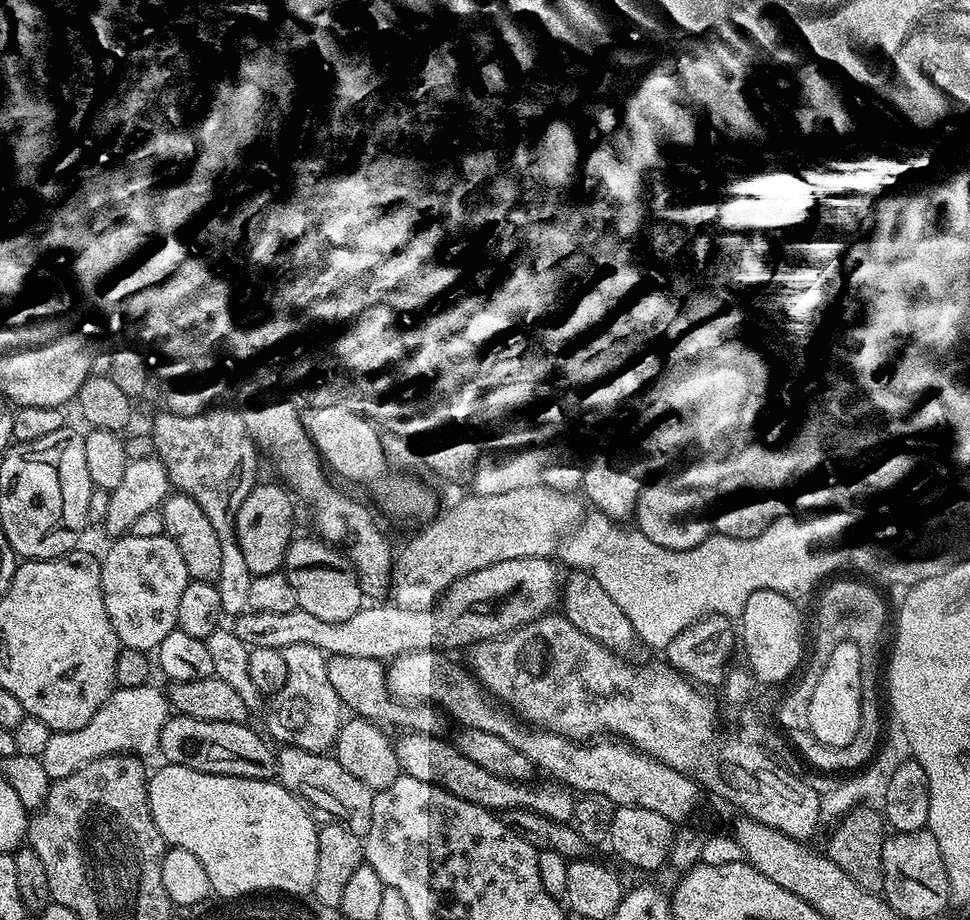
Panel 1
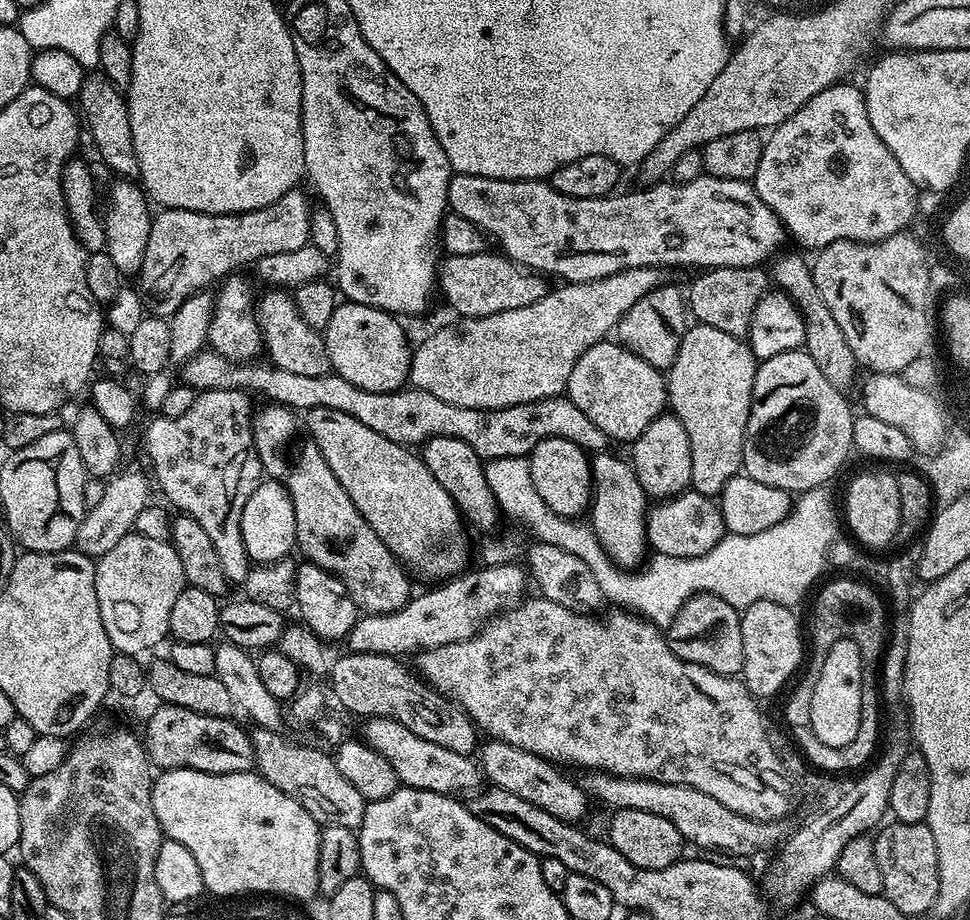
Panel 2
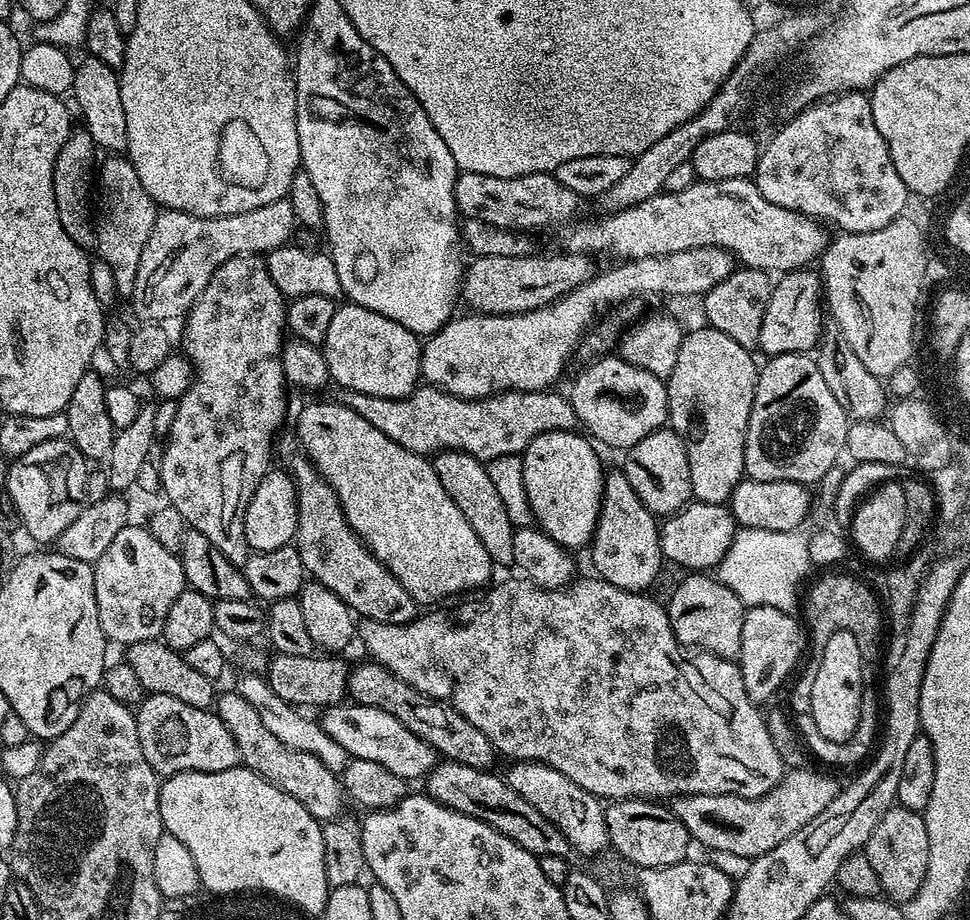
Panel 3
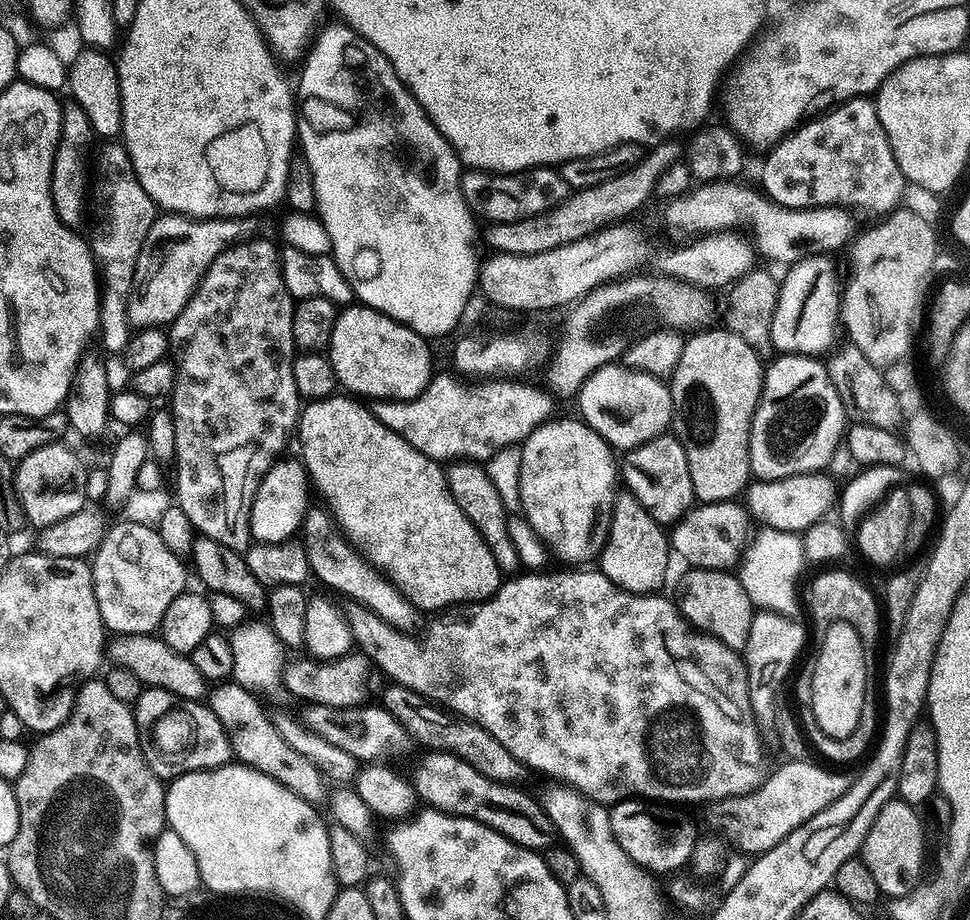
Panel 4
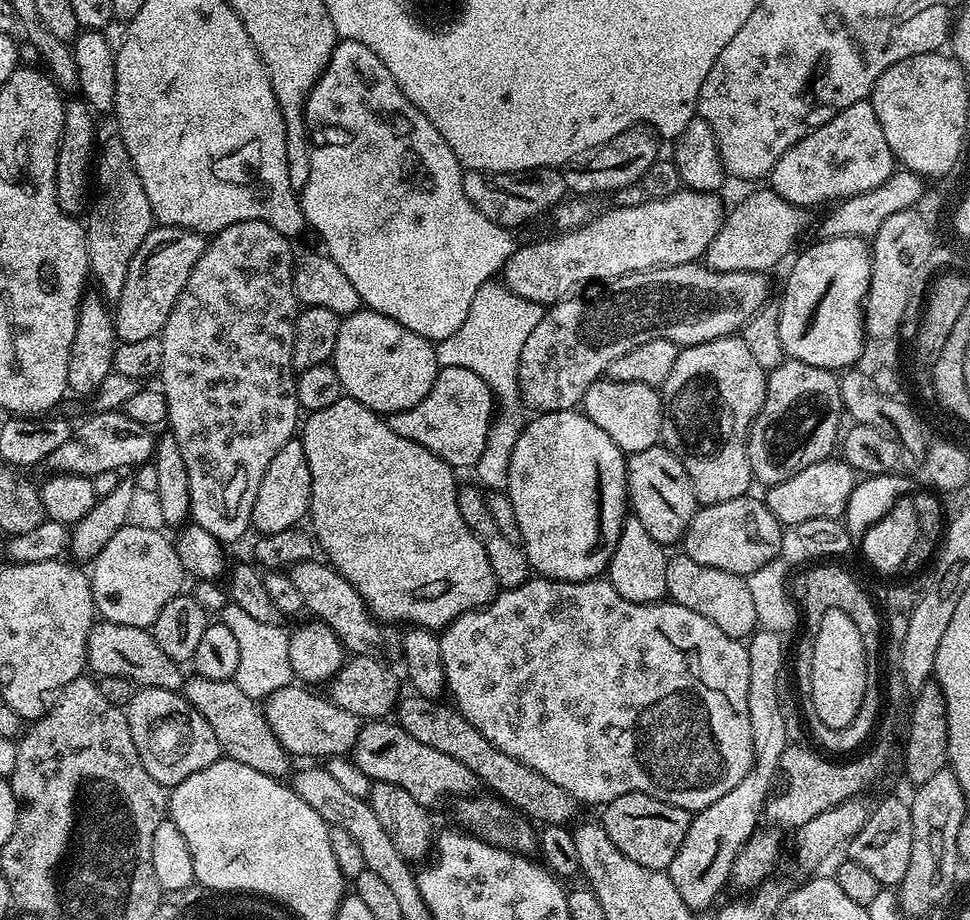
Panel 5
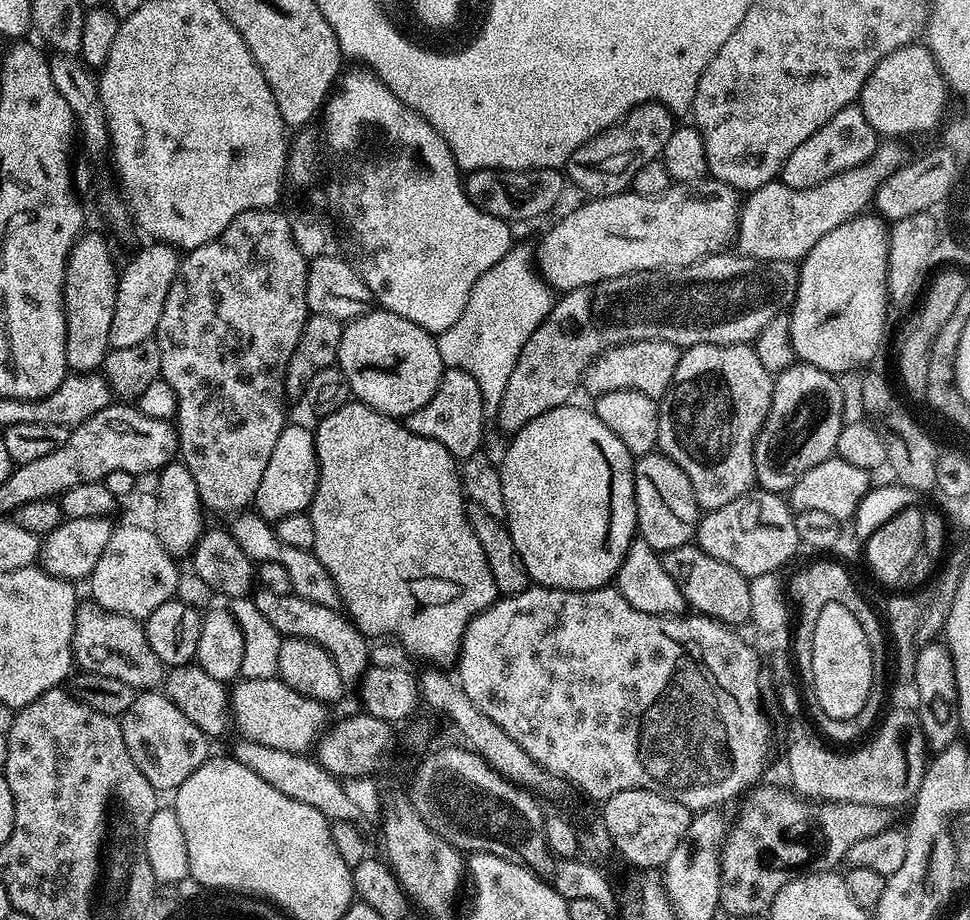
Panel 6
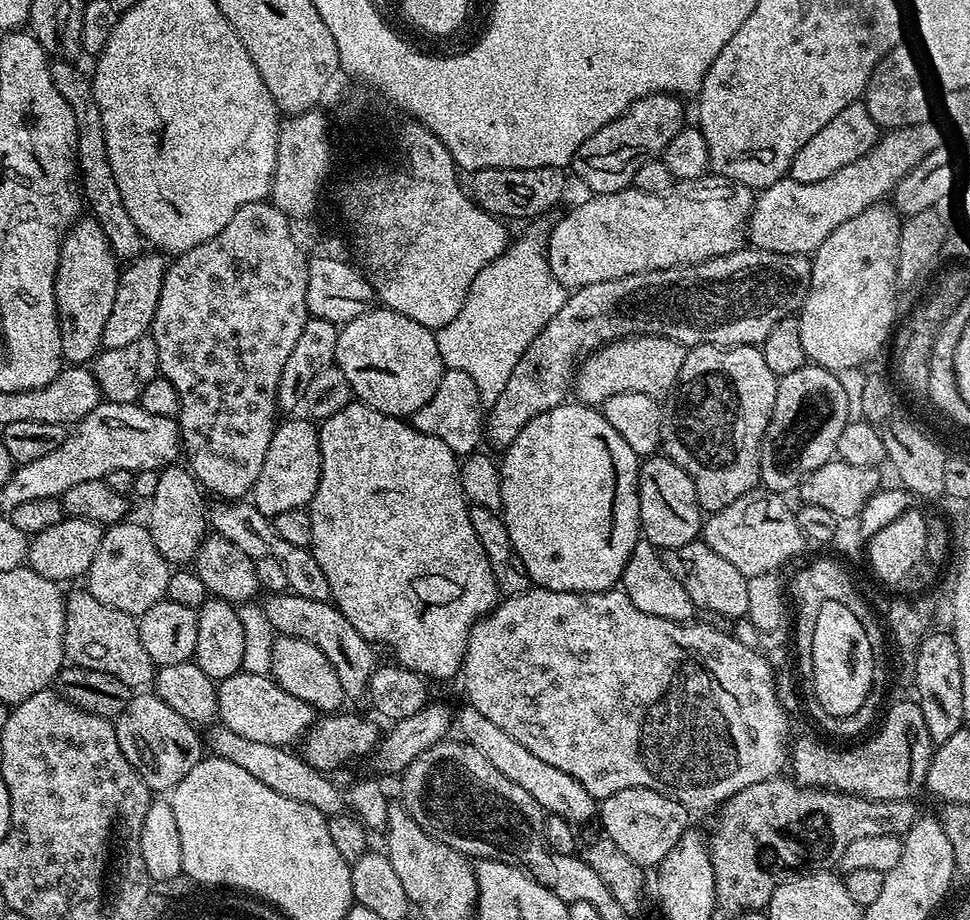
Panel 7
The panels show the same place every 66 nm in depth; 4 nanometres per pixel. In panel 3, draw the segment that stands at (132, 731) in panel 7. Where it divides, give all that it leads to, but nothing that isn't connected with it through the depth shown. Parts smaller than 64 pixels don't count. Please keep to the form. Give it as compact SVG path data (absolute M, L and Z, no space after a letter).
M148 694L135 713L142 754L146 754L146 762L161 778L180 772L221 772L241 763L234 734L230 734L215 711L195 708L178 698L170 698L170 694Z

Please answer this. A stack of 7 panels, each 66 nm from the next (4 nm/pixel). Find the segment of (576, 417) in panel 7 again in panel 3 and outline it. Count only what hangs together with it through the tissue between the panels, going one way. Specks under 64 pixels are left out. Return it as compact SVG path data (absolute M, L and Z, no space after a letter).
M576 430L547 432L534 438L534 442L530 442L530 446L522 454L522 482L531 515L540 531L549 540L558 542L569 550L587 549L591 545L592 537L596 535L596 523L600 521L600 504L604 501L606 468L600 465L600 456L596 453L595 447L597 448L597 445L587 435Z

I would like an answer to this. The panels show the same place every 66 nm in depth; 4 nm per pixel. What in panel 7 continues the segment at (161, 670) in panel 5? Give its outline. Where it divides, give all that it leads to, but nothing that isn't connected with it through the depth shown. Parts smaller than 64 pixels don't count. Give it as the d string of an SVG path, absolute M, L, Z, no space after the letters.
M87 590L67 593L62 604L62 643L64 655L75 667L85 668L91 672L101 672L107 676L118 678L118 682L127 684L129 689L140 690L143 684L151 685L154 680L154 665L150 654L142 650L142 640L138 638L136 629L137 617L126 614L122 610L114 610L114 606L106 606L94 598Z

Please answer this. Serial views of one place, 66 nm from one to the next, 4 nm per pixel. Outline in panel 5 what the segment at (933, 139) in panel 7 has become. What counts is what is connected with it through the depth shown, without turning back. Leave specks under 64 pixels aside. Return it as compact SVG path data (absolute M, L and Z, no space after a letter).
M771 188L752 192L736 209L729 211L724 225L706 253L707 267L715 272L763 272L786 257L810 224L805 207L790 204Z

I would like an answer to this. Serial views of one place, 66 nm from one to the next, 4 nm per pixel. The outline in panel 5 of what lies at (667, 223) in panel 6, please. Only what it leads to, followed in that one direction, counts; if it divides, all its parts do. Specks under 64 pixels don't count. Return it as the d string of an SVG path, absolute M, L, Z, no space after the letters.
M681 190L661 200L644 198L641 199L641 204L628 204L625 208L612 208L601 216L600 213L593 215L588 223L575 228L573 232L560 232L549 240L540 240L525 248L517 247L512 257L504 263L502 284L524 299L551 306L589 282L603 282L631 272L645 272L651 268L669 268L675 264L699 261L724 225L726 207L724 208L720 198L715 192Z

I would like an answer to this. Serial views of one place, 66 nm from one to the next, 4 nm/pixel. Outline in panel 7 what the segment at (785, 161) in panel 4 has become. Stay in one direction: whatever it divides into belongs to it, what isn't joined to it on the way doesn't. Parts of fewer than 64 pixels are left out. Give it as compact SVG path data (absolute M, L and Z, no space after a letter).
M863 102L846 106L840 113L834 114L834 118L830 118L830 122L826 122L826 126L818 130L818 134L811 136L806 146L798 150L798 154L794 154L790 176L800 183L821 182L835 171L862 158L875 146L877 139L878 125L874 122L874 118L870 118Z

